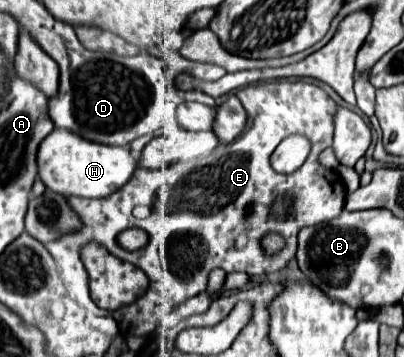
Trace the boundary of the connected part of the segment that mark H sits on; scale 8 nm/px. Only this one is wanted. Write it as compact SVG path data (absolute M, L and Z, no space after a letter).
M54 129L54 133L50 133L50 137L38 147L38 177L46 189L62 193L64 197L108 197L132 177L134 169L136 159L130 153L130 144L92 143L66 129Z

